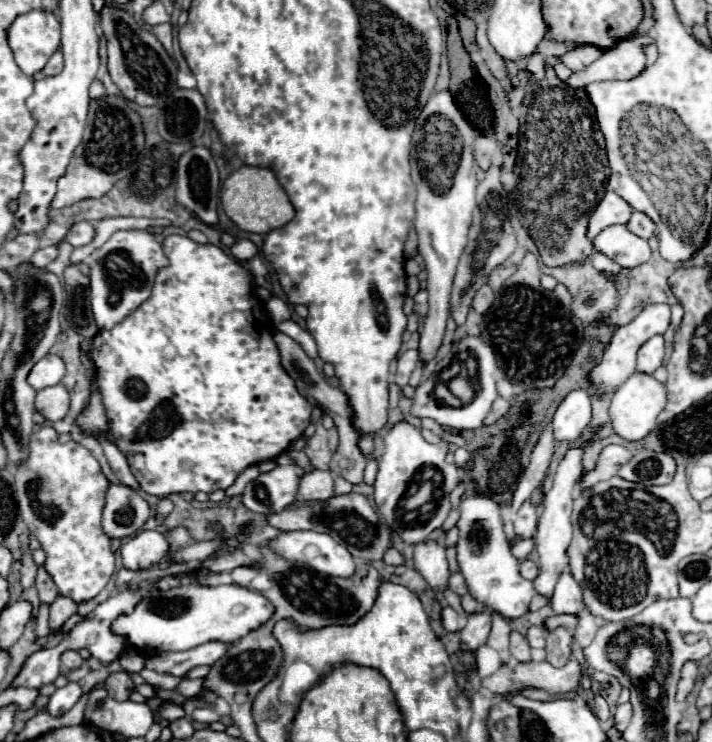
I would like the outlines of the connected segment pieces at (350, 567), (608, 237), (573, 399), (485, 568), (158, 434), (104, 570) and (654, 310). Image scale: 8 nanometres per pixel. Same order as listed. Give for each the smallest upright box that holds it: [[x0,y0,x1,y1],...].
[[269,532,355,578],[595,226,651,268],[553,390,591,442],[455,478,535,618],[89,236,311,498],[15,426,115,602],[591,304,671,392]]

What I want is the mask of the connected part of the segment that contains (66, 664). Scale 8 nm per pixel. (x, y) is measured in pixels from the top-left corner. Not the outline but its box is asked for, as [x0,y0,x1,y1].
[61,650,83,670]

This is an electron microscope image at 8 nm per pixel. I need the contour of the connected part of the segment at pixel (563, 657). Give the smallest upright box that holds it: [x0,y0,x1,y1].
[547,628,571,666]

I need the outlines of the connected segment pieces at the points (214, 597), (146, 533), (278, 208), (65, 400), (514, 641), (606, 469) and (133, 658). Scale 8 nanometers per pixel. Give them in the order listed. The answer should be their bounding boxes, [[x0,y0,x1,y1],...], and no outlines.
[[113,582,275,652],[121,530,169,570],[221,166,295,234],[35,384,69,422],[511,632,531,662],[581,444,635,490],[119,652,145,672]]

